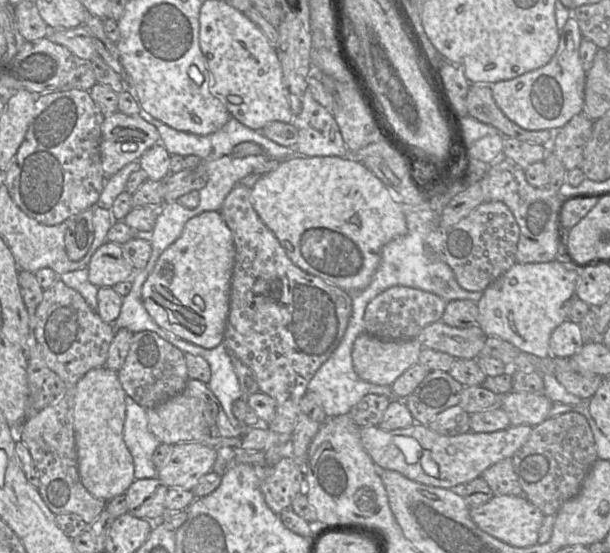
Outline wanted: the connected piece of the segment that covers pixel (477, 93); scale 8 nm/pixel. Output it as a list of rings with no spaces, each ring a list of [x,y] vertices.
[[[486,82],[471,83],[466,97],[468,115],[499,129],[505,137],[549,146],[551,144],[550,130],[522,129],[503,114],[492,97],[492,85],[494,84]]]

